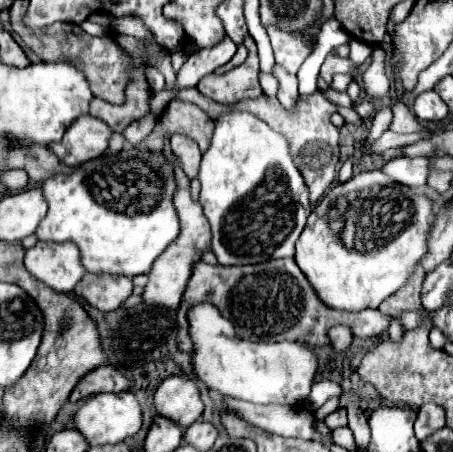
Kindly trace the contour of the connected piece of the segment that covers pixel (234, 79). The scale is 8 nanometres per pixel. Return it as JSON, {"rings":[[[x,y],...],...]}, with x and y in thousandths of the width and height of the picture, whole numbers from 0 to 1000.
{"rings":[[[547,77],[539,91],[547,111],[547,128],[534,146],[517,150],[512,159],[499,159],[490,168],[464,164],[442,177],[433,190],[450,212],[490,228],[512,232],[539,217],[570,217],[578,208],[574,181],[570,181],[570,111],[565,93]]]}

